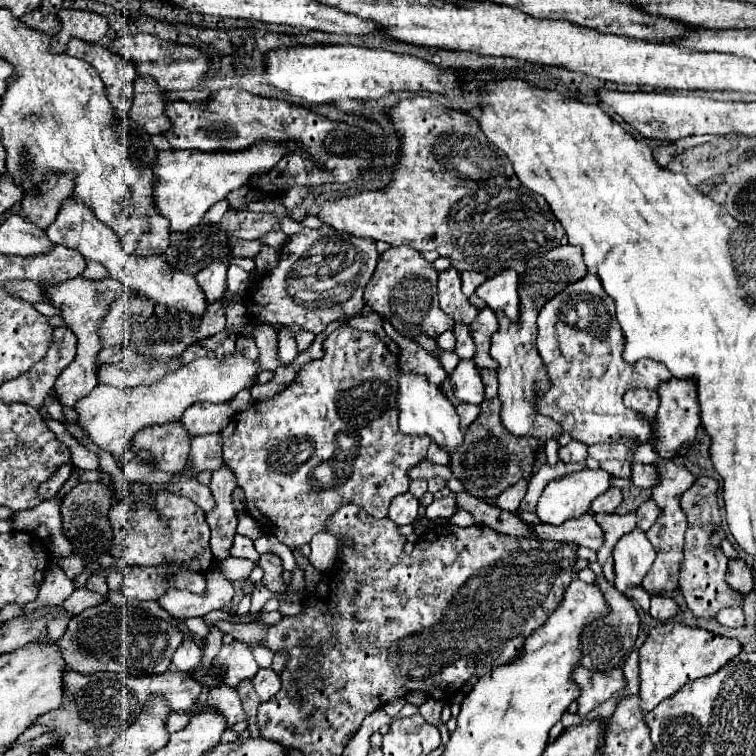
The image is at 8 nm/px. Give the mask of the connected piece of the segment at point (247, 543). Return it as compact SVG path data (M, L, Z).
M236 534L234 538L234 544L230 548L230 556L236 556L236 558L248 558L248 560L258 560L260 554L254 550L254 544L250 538L242 536L242 534Z

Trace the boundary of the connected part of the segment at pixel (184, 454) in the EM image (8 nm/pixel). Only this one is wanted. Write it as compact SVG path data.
M180 420L146 426L132 442L132 458L136 458L142 450L148 450L154 454L158 468L164 472L184 470L190 454L190 434Z

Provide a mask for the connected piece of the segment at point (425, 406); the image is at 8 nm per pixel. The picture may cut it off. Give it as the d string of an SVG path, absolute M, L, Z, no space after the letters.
M400 374L400 392L398 392L398 428L402 434L408 436L426 436L430 438L438 448L442 448L446 454L454 454L458 446L464 442L464 430L460 428L460 418L456 414L454 404L438 390L438 386L426 382L424 376L406 376Z

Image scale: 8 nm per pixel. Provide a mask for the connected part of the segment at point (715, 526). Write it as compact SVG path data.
M708 476L696 478L694 486L682 496L682 508L688 516L688 530L686 530L686 544L684 544L684 564L680 572L680 590L690 612L698 618L714 618L722 608L736 608L744 604L744 596L732 590L726 580L726 564L728 558L720 550L720 540L724 538L720 510L716 504L716 490L718 482Z

